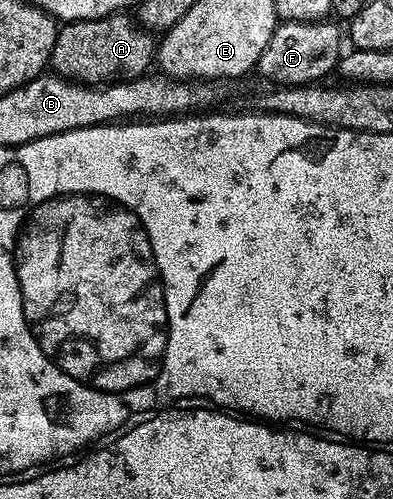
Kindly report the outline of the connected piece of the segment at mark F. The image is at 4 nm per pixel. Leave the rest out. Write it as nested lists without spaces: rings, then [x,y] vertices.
[[[332,20],[324,21],[281,21],[277,30],[273,33],[271,43],[263,51],[259,62],[259,73],[262,73],[272,84],[277,87],[282,86],[312,86],[320,82],[320,77],[325,77],[329,72],[338,68],[343,56],[341,49],[341,37],[343,41],[343,29],[337,25],[332,25]]]

